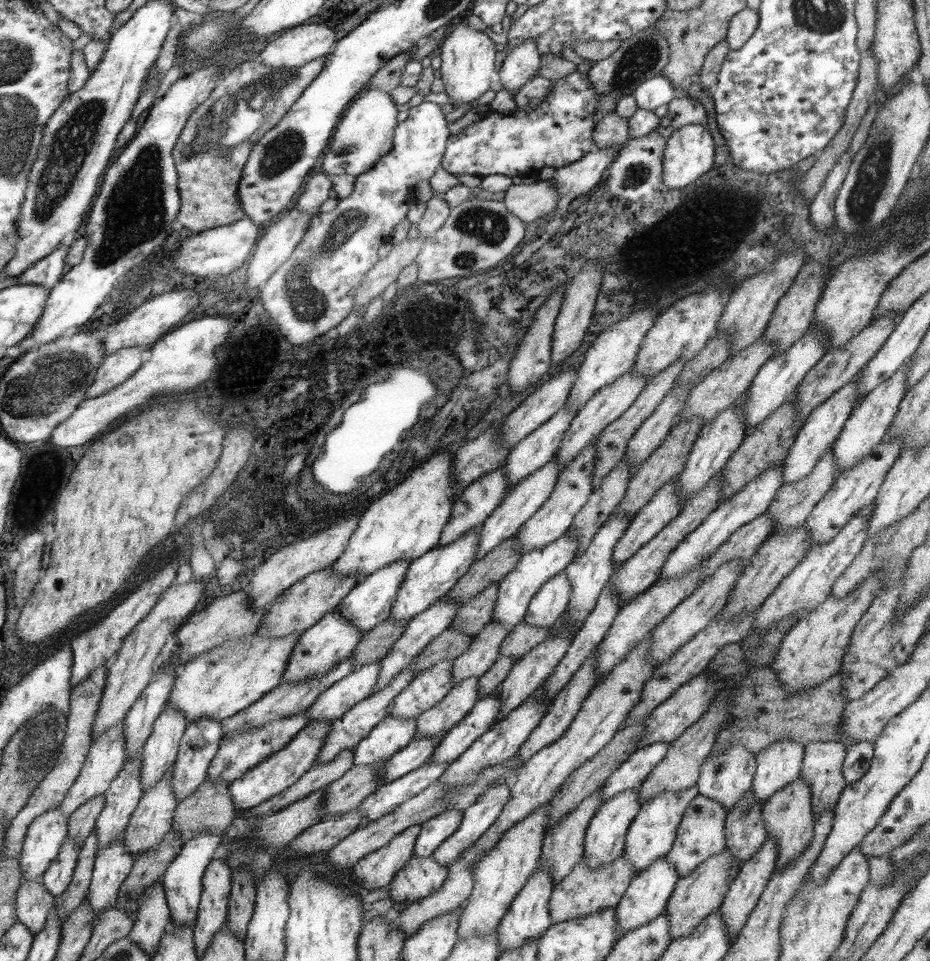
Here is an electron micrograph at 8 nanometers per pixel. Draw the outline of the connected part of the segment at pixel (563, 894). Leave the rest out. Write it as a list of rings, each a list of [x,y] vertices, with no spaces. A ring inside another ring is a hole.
[[[624,851],[613,862],[603,864],[601,868],[595,868],[595,870],[589,870],[585,860],[581,860],[572,869],[572,872],[566,876],[565,880],[553,888],[548,903],[553,925],[594,915],[594,913],[600,913],[600,911],[610,907],[617,907],[635,876],[636,872],[629,863],[629,859],[625,857]]]

